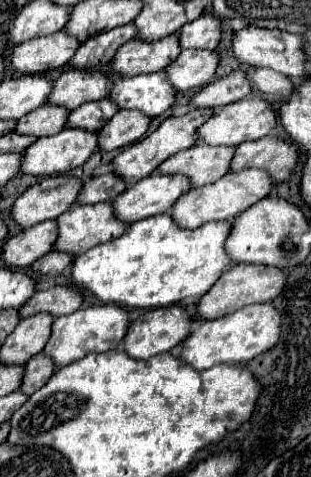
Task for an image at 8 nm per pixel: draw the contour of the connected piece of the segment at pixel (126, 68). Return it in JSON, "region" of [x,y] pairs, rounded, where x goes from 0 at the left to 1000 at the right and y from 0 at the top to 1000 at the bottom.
{"region":[[[579,69],[502,86],[431,82],[379,103],[360,128],[360,145],[399,161],[495,153],[534,145],[572,115],[579,115]]]}

